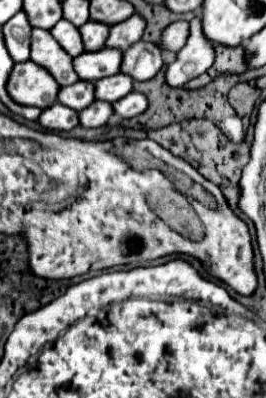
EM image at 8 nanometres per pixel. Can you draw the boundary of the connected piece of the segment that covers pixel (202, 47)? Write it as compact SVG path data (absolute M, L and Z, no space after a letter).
M201 17L191 19L189 31L191 35L187 45L177 53L177 59L165 71L165 77L173 87L183 87L189 79L205 73L215 61L215 43L205 37Z

